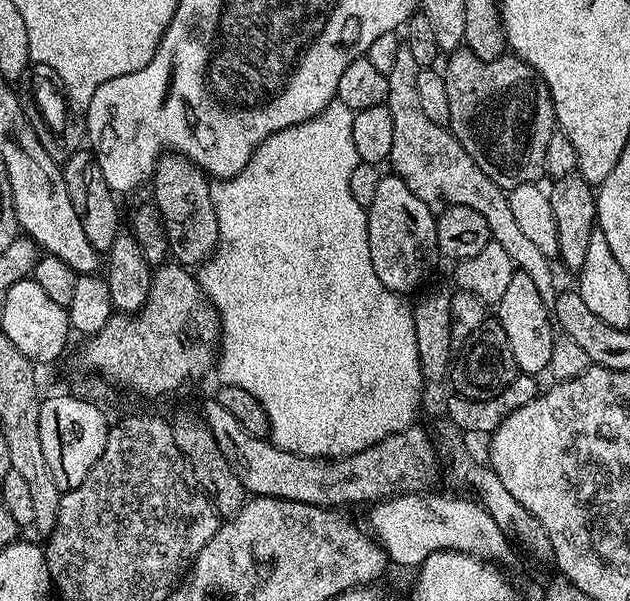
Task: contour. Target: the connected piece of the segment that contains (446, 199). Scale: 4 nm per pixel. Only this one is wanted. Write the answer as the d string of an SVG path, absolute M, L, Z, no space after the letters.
M402 43L395 64L387 75L389 79L387 104L391 111L391 124L395 127L395 143L391 143L391 155L388 159L388 164L393 165L392 172L401 177L403 183L407 183L407 187L411 187L411 191L415 191L415 195L419 195L419 199L423 199L423 203L427 203L429 209L440 211L451 205L462 205L479 211L479 215L487 219L490 238L497 241L499 247L507 251L507 255L511 255L514 266L520 272L531 275L542 299L546 303L552 303L559 289L558 286L553 286L553 269L549 266L552 265L550 258L545 257L543 251L539 251L539 247L535 247L535 243L531 243L531 239L527 239L527 235L520 229L519 222L515 220L515 214L511 211L508 192L498 187L487 175L483 175L483 167L479 167L479 163L475 163L475 159L471 159L471 155L463 151L461 144L453 138L452 132L446 126L436 125L431 123L431 119L427 119L422 105L419 104L418 80L421 68L422 66L417 65L414 57L411 56L411 47Z

